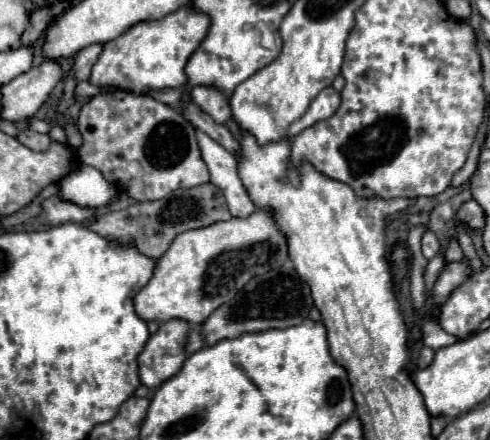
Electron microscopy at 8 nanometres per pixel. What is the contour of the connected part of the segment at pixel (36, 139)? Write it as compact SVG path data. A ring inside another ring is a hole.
M32 129L20 131L18 141L20 141L22 145L34 149L34 151L48 151L48 149L50 149L50 143L52 143L50 135L42 135L42 133L36 133L36 131L32 131Z

